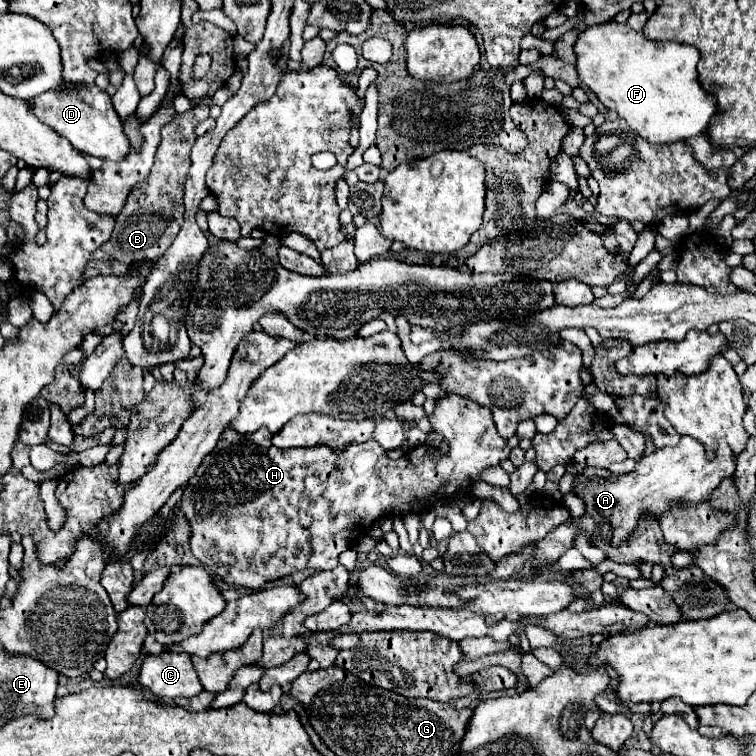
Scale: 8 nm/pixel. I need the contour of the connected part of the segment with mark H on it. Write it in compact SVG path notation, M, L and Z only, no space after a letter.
M447 394L435 400L435 410L427 418L433 431L449 442L447 454L435 446L421 444L407 450L399 460L391 460L375 440L349 444L341 452L333 452L333 448L327 446L281 450L271 444L271 432L267 432L267 428L259 428L253 434L239 434L227 428L189 480L179 504L179 510L191 526L189 544L193 556L229 586L253 590L289 576L295 570L331 570L337 566L339 554L351 546L351 540L363 536L381 516L427 512L441 496L473 492L473 486L481 482L479 476L487 468L499 466L509 458L511 446L495 430L489 408L483 408L465 396Z

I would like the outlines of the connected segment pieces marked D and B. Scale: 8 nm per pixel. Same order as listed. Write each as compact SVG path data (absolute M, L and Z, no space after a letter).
M67 86L67 90L51 90L41 96L35 96L27 102L31 112L57 134L67 138L71 146L79 152L87 152L89 156L101 160L123 160L129 150L129 140L123 132L121 118L117 116L111 96L97 86Z
M195 106L189 112L177 114L177 118L163 128L161 144L155 154L155 164L147 182L135 186L123 206L123 212L117 216L117 238L111 238L103 244L89 260L83 278L89 280L93 276L107 276L107 274L125 274L129 264L135 260L159 260L163 252L175 240L181 224L183 224L183 184L189 172L189 154L191 146L197 140L195 128L201 120L209 118L209 110L203 106Z

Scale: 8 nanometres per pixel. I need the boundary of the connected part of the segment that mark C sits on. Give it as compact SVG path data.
M183 652L147 656L141 664L139 684L147 686L161 700L173 700L179 696L191 698L203 690L199 676L191 664L191 656Z

